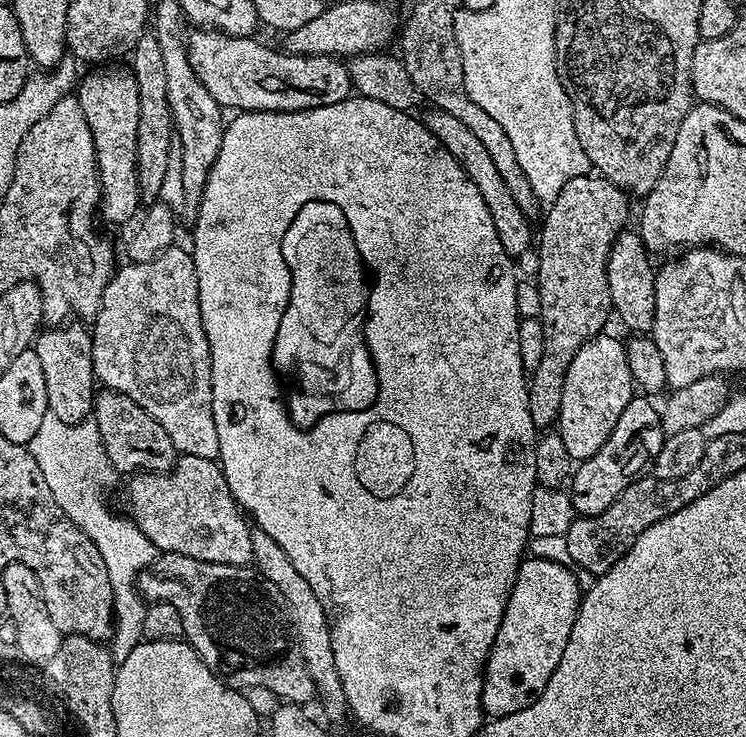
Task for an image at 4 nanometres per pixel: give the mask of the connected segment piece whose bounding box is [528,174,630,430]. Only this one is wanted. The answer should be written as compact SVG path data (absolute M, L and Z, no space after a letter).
M589 174L570 178L562 188L562 194L554 203L547 205L543 213L544 225L538 228L538 248L540 244L540 261L536 264L534 283L540 287L542 294L542 310L538 317L542 326L542 334L546 337L542 353L542 362L531 369L528 382L528 405L530 418L538 430L548 430L560 419L562 410L562 386L566 386L566 370L570 370L570 362L574 362L574 354L586 346L595 336L605 331L604 323L613 315L610 298L610 282L607 281L607 266L612 243L620 232L625 231L628 220L628 203L630 197L614 182L605 180L599 174Z

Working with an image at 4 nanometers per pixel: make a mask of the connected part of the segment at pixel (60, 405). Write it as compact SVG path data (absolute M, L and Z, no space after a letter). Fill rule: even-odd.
M65 322L48 326L34 341L42 358L42 374L46 374L48 407L62 422L83 424L93 415L98 381L92 361L92 333L83 323ZM84 327L84 328L83 328Z

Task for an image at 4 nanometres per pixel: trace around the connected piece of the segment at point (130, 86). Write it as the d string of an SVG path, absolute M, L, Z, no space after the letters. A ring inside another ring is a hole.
M103 64L89 69L89 73L85 77L83 75L77 85L76 97L79 105L82 106L82 112L86 115L87 125L90 126L94 138L96 165L99 166L101 189L101 219L112 224L122 224L133 215L134 218L142 204L136 176L139 95L137 80L132 72L127 67L116 67L120 66Z

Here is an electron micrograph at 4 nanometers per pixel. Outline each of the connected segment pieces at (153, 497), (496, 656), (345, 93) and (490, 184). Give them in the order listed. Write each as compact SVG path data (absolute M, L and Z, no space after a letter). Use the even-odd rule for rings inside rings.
M181 455L169 472L138 472L125 490L128 499L127 515L161 553L173 552L179 556L198 558L202 562L218 562L230 566L252 564L252 533L250 520L236 503L234 494L224 477L224 469L216 460Z
M540 556L533 560L532 557L525 558L520 564L506 602L506 610L502 614L502 626L498 630L494 646L488 652L488 665L484 667L482 706L489 717L518 714L518 710L526 710L526 706L534 703L538 694L546 690L550 674L554 674L554 670L558 670L558 662L562 662L562 653L566 650L566 641L570 639L570 630L574 630L574 618L582 599L582 584L580 588L576 581L577 573L567 563L564 564L559 564L556 560L543 560Z
M200 28L187 33L188 38L188 56L192 60L194 66L194 74L198 74L198 78L202 82L202 86L206 86L206 90L210 90L210 98L214 98L214 102L218 102L221 108L231 110L233 113L241 112L305 112L311 108L321 108L322 106L334 106L338 102L349 99L353 95L353 87L348 73L348 65L343 59L335 56L295 56L289 52L281 50L279 47L267 48L264 44L259 44L256 38L252 36L231 36L225 32L217 32L215 28Z
M429 107L427 111L428 113L422 116L422 123L430 130L430 134L434 134L434 138L438 138L438 142L442 142L442 146L446 146L446 150L450 150L450 154L456 159L458 166L462 166L470 182L478 186L478 194L482 194L482 202L486 202L490 218L494 218L494 230L498 230L498 239L502 241L506 254L519 258L531 244L533 247L534 224L529 216L522 214L518 202L514 202L513 195L506 187L506 181L490 158L490 150L482 146L482 141L462 123L462 118L454 118L454 114L446 114L446 110L441 108Z

